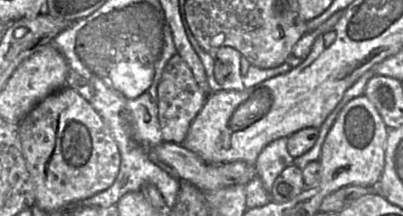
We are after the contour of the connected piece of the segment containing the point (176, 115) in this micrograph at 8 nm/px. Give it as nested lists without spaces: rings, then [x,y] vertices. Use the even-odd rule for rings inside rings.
[[[174,55],[167,62],[158,85],[158,119],[163,142],[182,144],[206,99],[206,93],[196,82],[186,62],[179,55]]]

